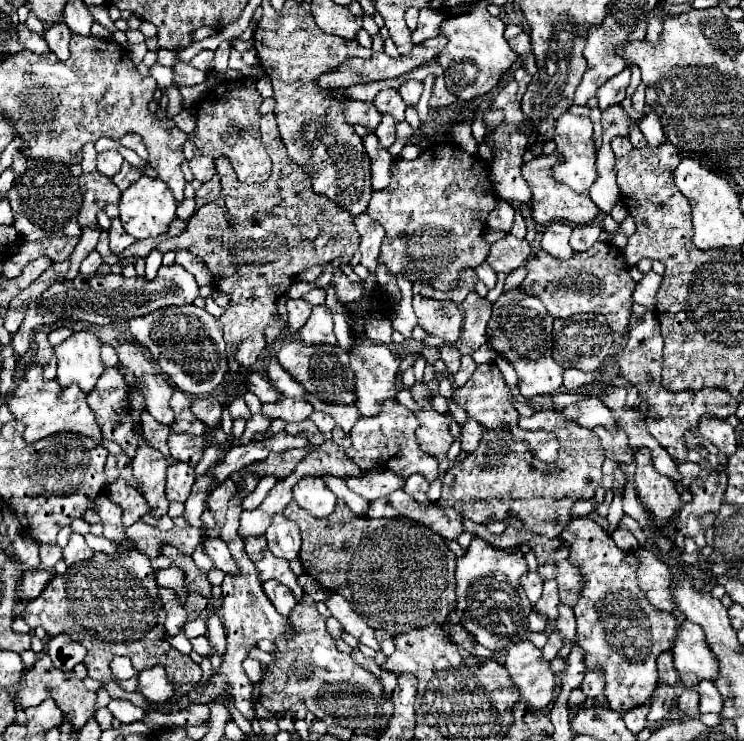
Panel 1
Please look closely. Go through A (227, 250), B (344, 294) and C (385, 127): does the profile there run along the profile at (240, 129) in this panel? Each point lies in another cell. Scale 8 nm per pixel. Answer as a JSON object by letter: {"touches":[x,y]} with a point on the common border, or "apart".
{"A":{"touches":[265,150]},"B":"apart","C":"apart"}

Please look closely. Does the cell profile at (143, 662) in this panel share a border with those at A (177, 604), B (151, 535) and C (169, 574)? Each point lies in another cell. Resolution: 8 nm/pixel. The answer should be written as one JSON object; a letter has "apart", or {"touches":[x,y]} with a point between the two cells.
{"A":{"touches":[162,608]},"B":{"touches":[144,554]},"C":{"touches":[156,580]}}

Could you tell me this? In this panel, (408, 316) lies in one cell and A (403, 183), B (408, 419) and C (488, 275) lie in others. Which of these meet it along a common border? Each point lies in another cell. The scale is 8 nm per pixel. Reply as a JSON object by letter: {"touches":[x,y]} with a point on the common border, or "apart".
{"A":{"touches":[405,277]},"B":"apart","C":"apart"}

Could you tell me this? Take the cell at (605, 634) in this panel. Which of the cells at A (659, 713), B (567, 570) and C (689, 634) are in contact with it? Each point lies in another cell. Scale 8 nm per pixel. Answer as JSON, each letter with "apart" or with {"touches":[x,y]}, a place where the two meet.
{"A":{"touches":[653,692]},"B":{"touches":[583,578]},"C":{"touches":[675,636]}}

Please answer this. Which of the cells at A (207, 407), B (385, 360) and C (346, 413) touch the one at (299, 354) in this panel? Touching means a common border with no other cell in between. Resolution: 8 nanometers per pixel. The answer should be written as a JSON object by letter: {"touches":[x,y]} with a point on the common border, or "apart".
{"A":"apart","B":{"touches":[354,376]},"C":{"touches":[332,403]}}

